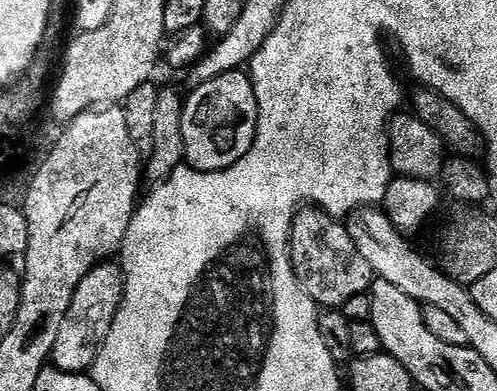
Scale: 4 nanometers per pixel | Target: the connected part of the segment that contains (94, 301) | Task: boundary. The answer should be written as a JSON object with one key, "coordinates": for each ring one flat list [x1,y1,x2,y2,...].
{"coordinates":[[102,262,79,283,71,299,70,309,63,316,58,339,52,347,51,361,64,372,82,374,89,371,99,352,100,345,109,334,113,318,120,309,124,296,123,269,114,262]]}

